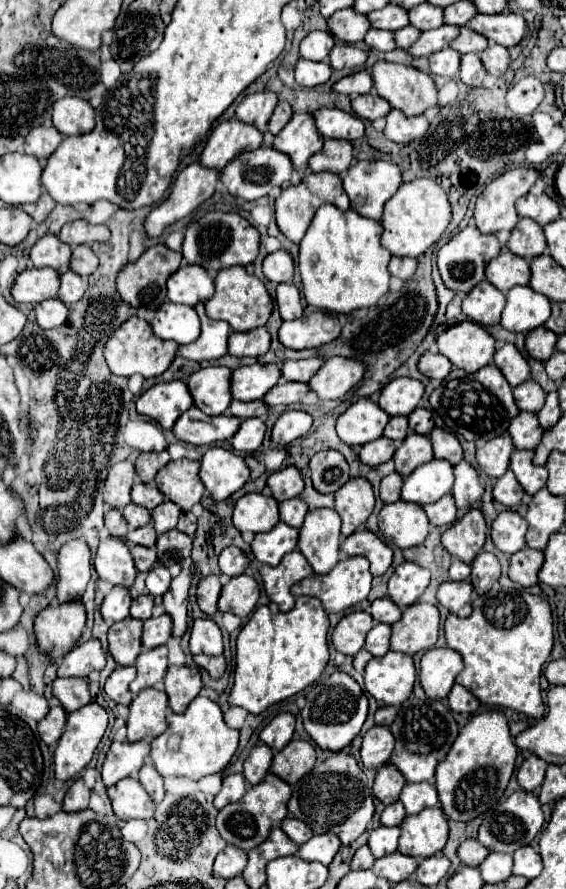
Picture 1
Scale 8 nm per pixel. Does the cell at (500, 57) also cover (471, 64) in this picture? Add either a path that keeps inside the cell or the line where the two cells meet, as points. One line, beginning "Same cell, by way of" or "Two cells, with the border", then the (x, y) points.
Two cells, with the border (479, 54), (479, 57), (481, 58), (481, 63), (483, 64), (483, 67), (486, 69), (487, 74)

